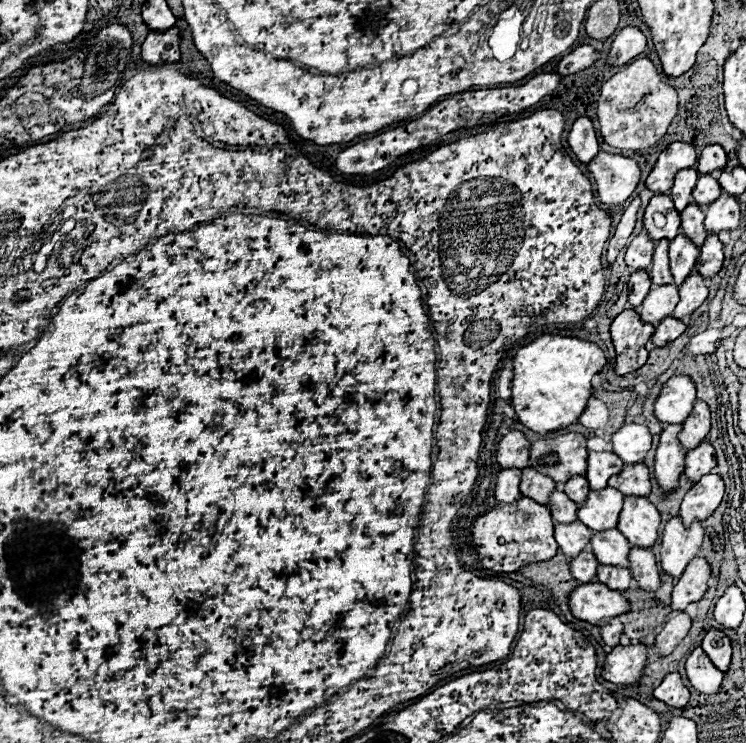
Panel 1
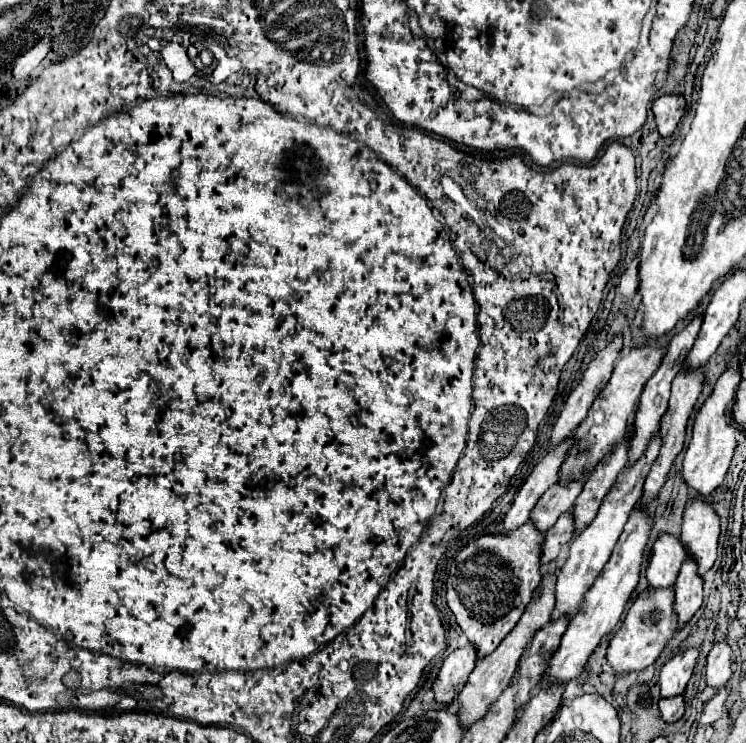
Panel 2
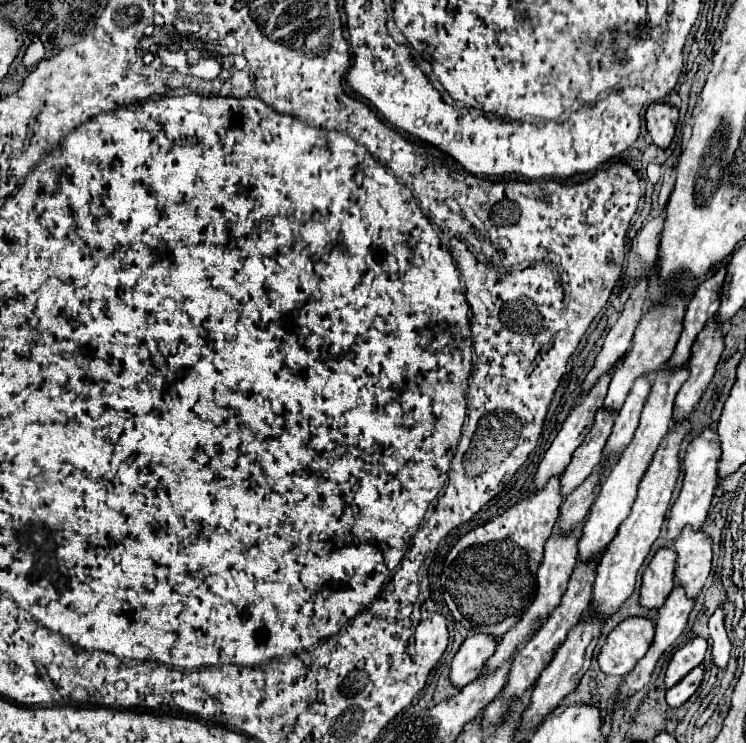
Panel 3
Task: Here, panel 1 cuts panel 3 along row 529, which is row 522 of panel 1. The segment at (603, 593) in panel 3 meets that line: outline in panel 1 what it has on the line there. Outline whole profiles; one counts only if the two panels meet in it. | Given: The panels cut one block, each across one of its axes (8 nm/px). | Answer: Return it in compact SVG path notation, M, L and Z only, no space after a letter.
M626 496L618 530L628 538L632 546L652 548L658 540L660 520L660 512L652 502L642 496Z

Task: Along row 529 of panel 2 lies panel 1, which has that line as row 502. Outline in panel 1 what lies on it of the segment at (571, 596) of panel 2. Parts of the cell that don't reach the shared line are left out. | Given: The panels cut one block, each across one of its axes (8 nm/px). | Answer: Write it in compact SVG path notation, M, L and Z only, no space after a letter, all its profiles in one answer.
M614 488L592 490L586 502L578 508L578 520L594 532L616 528L622 502L624 494Z

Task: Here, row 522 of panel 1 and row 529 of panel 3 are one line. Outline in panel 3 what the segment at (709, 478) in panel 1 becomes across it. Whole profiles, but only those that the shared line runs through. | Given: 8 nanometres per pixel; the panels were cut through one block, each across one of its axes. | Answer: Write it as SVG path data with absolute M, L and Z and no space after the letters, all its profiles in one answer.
M688 526L674 542L674 550L678 554L674 570L676 586L682 586L688 598L696 598L710 574L712 540L704 532L692 532Z

